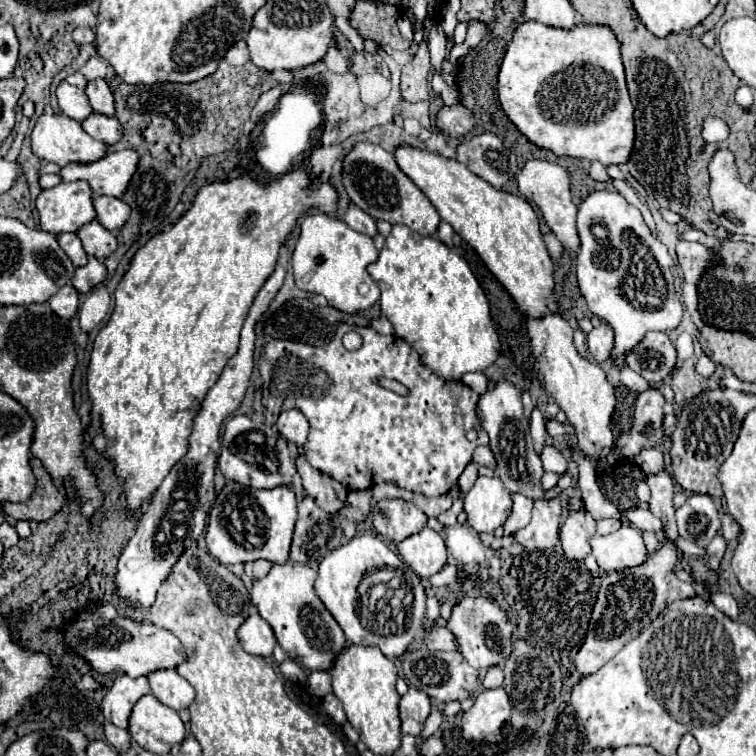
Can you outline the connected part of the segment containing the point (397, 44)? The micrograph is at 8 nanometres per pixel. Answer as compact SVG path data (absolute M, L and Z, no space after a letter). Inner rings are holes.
M356 3L350 15L350 25L364 37L372 39L376 45L386 49L408 49L410 41L398 31L396 19L400 9L394 5L372 5Z

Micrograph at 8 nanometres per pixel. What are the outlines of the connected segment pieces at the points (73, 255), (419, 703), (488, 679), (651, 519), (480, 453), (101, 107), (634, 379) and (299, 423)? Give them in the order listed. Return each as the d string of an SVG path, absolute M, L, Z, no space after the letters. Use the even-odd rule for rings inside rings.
M60 233L58 241L60 241L60 247L66 251L66 255L72 259L72 263L76 267L82 267L88 261L88 255L76 233Z
M408 689L408 693L400 699L400 719L402 719L402 733L420 735L426 717L430 715L430 697L424 691Z
M496 665L496 667L488 669L488 673L486 673L486 677L484 677L482 685L484 685L486 689L498 689L498 687L502 685L502 681L504 681L502 667L500 667L500 665Z
M630 509L630 511L624 511L624 515L642 531L654 531L654 533L662 533L662 523L658 517L654 517L650 511L646 509Z
M476 447L472 461L476 465L484 465L488 469L494 469L496 467L496 459L494 459L494 455L492 455L492 451L488 447Z
M94 79L88 83L86 87L86 95L90 99L90 105L94 107L96 113L102 115L114 115L114 95L106 83L106 79Z
M626 365L620 367L620 381L622 381L622 385L626 385L628 389L632 389L636 393L642 393L642 391L648 391L650 389L650 383L644 377L640 377L638 373L634 373Z
M290 409L290 411L282 411L276 427L280 431L282 437L286 437L288 441L296 443L298 447L302 447L306 443L308 437L308 421L306 417L298 411L298 409Z

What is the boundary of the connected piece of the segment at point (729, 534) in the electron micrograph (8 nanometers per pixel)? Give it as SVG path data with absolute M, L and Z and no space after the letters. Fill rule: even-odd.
M722 515L722 535L726 541L736 539L740 535L740 525L736 523L736 519L732 515Z

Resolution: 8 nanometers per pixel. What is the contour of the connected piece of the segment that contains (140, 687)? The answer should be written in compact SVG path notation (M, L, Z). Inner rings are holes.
M120 675L102 701L104 717L110 719L116 727L128 729L128 717L134 703L148 693L150 693L150 685L146 677L132 679L128 675Z

